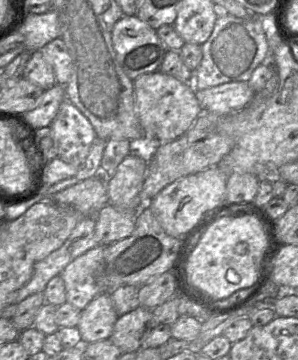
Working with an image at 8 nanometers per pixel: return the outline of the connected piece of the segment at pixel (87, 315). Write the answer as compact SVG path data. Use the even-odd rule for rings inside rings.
M101 293L81 311L78 330L83 344L107 340L119 318L110 293Z

